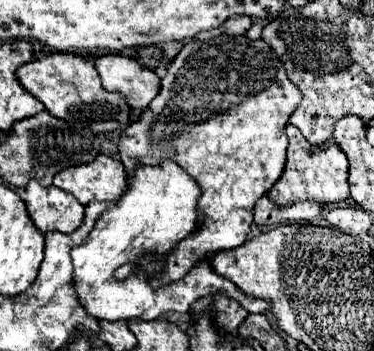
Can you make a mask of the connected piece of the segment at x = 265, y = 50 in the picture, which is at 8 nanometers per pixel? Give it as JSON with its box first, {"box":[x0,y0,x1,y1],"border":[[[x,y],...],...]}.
{"box":[120,35,300,287],"border":[[[220,35],[218,39],[204,43],[194,39],[174,57],[168,75],[162,79],[160,93],[154,97],[150,107],[142,111],[138,121],[134,121],[120,137],[120,157],[128,173],[132,173],[140,163],[154,165],[162,157],[168,157],[178,161],[178,165],[184,167],[184,171],[202,187],[200,209],[204,223],[168,255],[162,275],[152,279],[154,287],[182,279],[190,267],[206,255],[222,249],[234,249],[246,241],[252,225],[254,203],[266,195],[284,173],[288,147],[284,127],[288,125],[290,115],[298,109],[300,101],[300,89],[286,77],[282,61],[262,39],[252,41],[246,35]]]}

